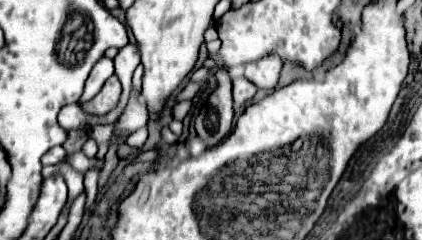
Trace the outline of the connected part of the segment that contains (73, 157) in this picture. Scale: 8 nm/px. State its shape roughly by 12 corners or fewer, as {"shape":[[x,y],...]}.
{"shape":[[82,151],[68,157],[69,164],[81,173],[104,166],[104,159],[87,158]]}

